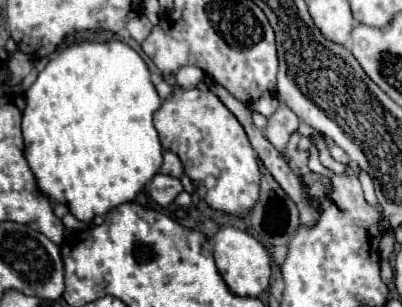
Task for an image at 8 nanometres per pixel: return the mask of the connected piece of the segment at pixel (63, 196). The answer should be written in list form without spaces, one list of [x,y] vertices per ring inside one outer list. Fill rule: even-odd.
[[[111,40],[107,44],[87,42],[87,44],[63,46],[59,50],[59,56],[55,60],[51,60],[45,66],[45,70],[39,72],[35,84],[25,92],[25,100],[27,100],[27,106],[23,110],[21,132],[23,132],[23,142],[25,142],[25,160],[29,162],[29,168],[33,170],[33,176],[35,176],[35,182],[37,182],[37,190],[39,190],[39,194],[45,194],[45,198],[49,198],[49,202],[65,204],[75,218],[79,218],[83,222],[91,222],[95,216],[105,216],[109,210],[113,210],[113,208],[117,208],[117,206],[121,206],[125,202],[133,202],[135,196],[139,194],[139,190],[147,182],[151,182],[151,178],[159,172],[159,166],[161,166],[163,158],[161,158],[161,142],[159,142],[157,130],[153,126],[153,114],[161,106],[161,100],[159,100],[159,96],[155,92],[155,86],[149,80],[149,70],[145,66],[145,62],[125,42]]]

